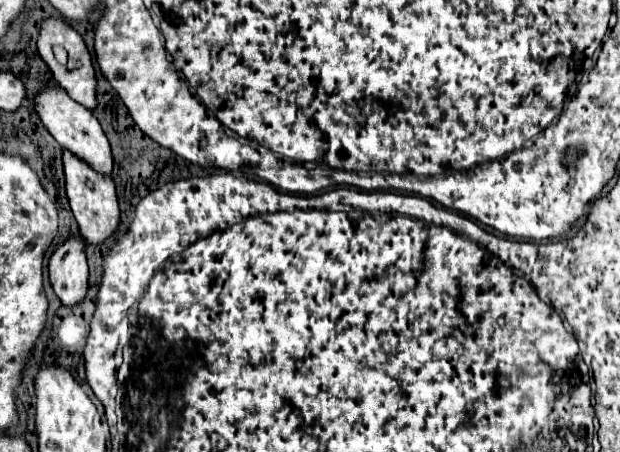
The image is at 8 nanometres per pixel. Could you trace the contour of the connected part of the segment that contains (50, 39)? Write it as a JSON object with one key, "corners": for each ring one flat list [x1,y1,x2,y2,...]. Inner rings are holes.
{"corners":[[48,17,40,23,40,35,38,35,38,55,44,59,44,63,50,67,54,81,60,83,68,91,68,95,88,109,96,107,96,73,92,67,90,53,82,41,82,35,74,31,68,23,64,23,58,17]]}

